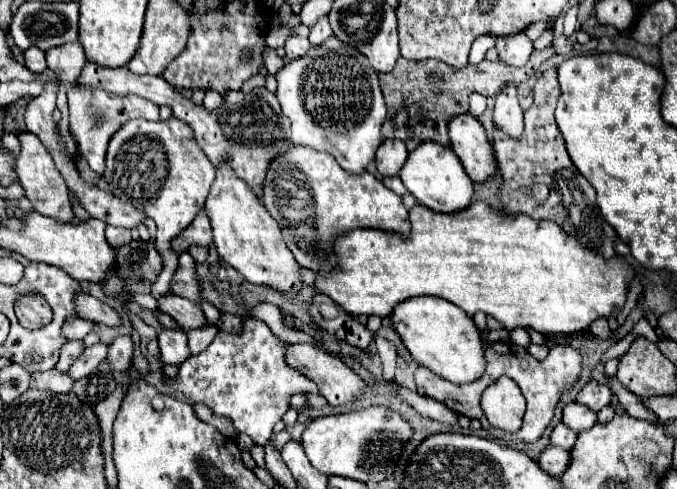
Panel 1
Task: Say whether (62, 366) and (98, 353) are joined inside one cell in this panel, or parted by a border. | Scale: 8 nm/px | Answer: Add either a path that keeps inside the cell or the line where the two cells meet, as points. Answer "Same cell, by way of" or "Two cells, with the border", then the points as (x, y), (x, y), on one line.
Two cells, with the border (68, 372), (71, 369), (71, 366), (77, 361), (77, 358), (79, 358), (79, 356), (81, 356), (81, 354), (85, 351), (86, 347)

